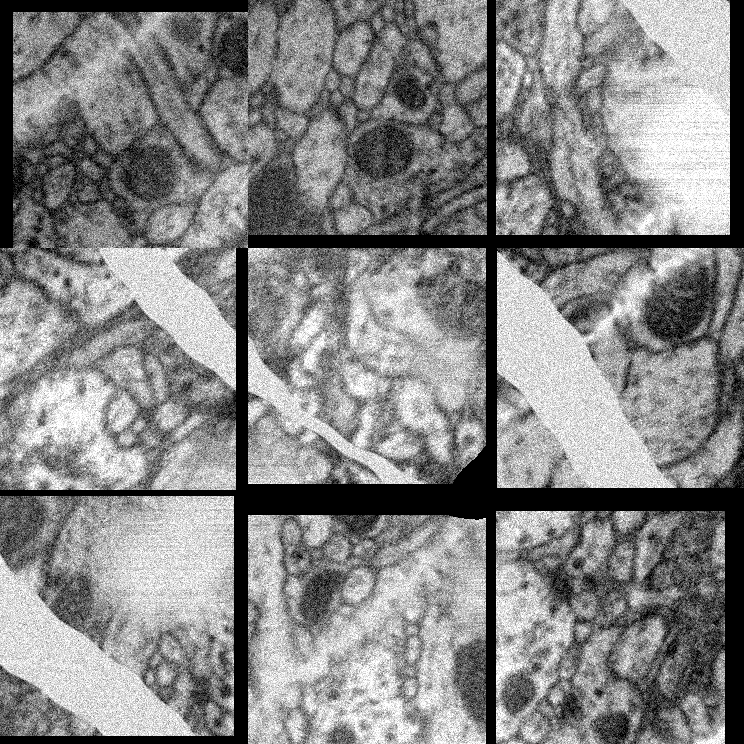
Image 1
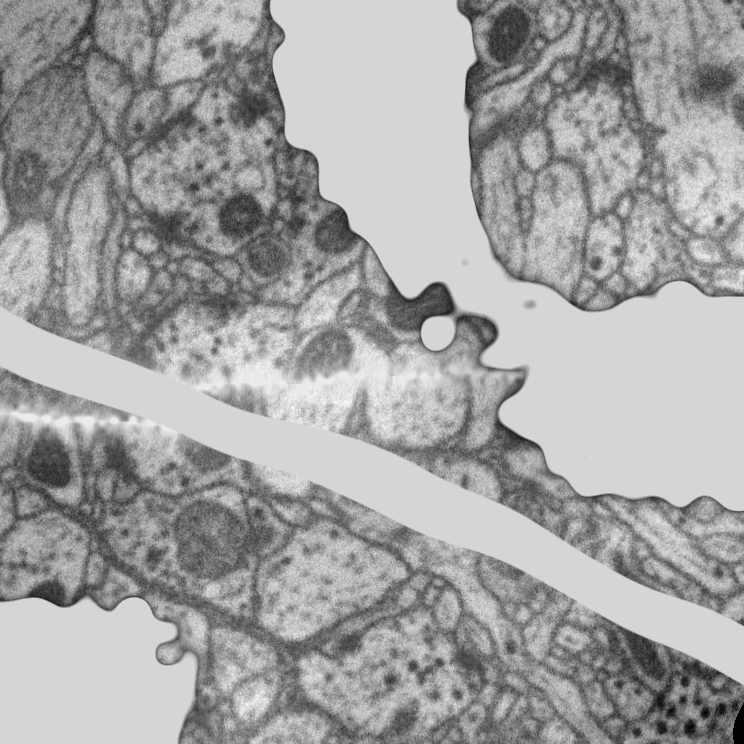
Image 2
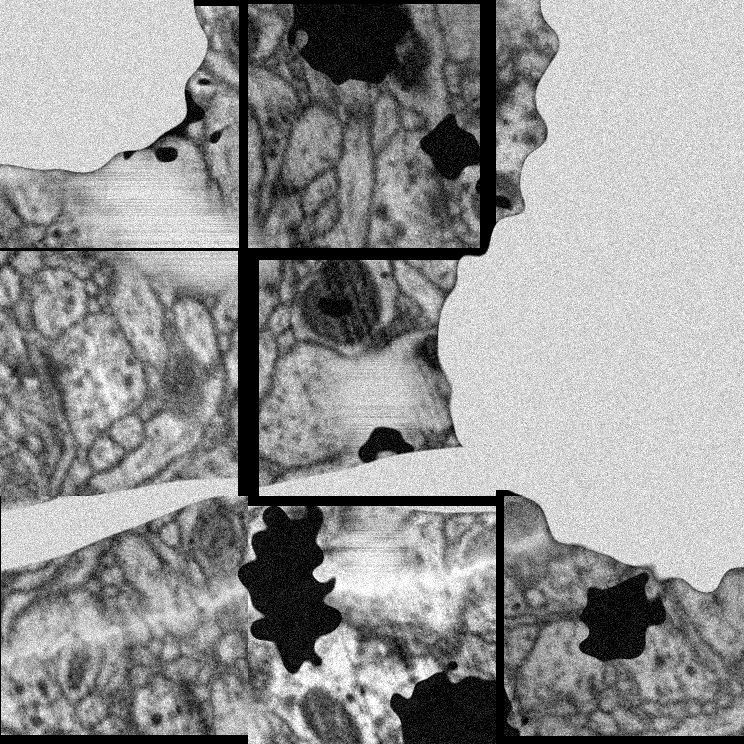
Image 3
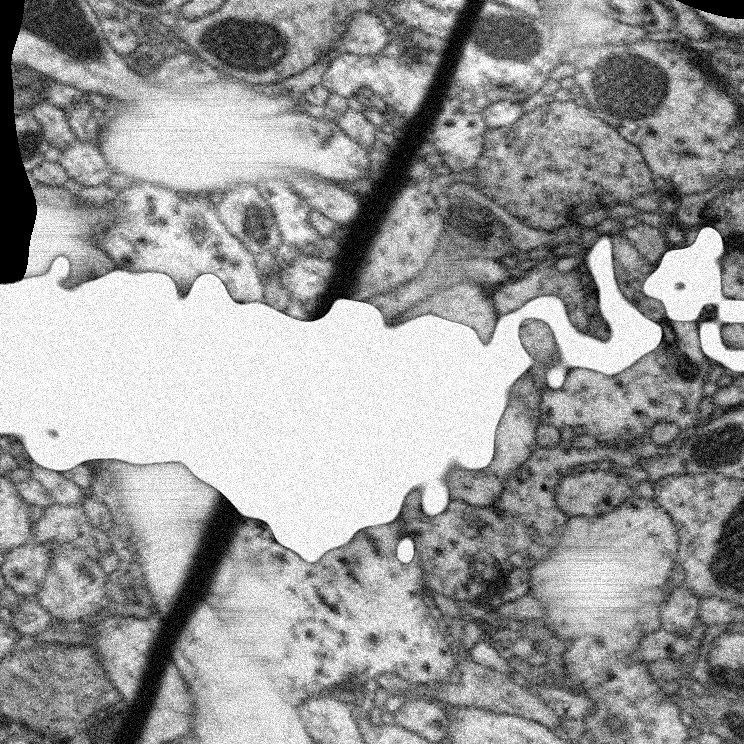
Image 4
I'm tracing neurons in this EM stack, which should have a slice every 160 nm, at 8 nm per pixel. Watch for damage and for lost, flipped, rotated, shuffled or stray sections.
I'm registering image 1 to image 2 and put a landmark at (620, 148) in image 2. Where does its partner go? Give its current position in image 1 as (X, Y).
(393, 719)

